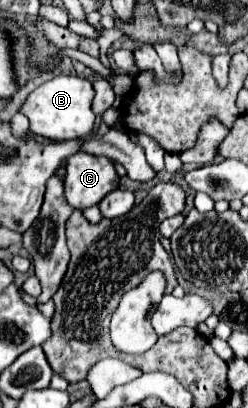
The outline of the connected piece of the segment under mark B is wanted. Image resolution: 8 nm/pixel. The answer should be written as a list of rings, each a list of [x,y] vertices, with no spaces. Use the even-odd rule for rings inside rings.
[[[54,76],[52,80],[38,86],[28,94],[26,102],[20,104],[18,112],[30,120],[30,134],[44,142],[86,138],[94,128],[94,112],[90,102],[94,98],[92,84],[78,76]]]

